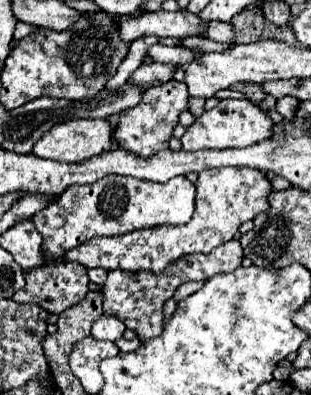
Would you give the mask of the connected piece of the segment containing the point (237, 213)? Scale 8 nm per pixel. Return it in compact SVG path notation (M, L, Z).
M213 168L209 172L201 172L195 198L195 214L183 226L157 226L147 230L137 230L131 234L115 236L115 238L93 238L85 244L73 248L73 252L65 254L65 260L81 262L87 268L103 268L103 266L131 266L123 268L127 272L149 270L161 272L175 260L193 252L211 252L217 246L233 240L239 232L239 226L247 220L253 220L257 214L269 208L267 196L271 194L271 184L263 172L253 168Z

